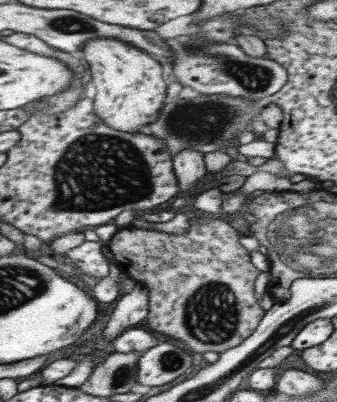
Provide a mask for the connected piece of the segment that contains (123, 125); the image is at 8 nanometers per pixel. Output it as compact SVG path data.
M113 38L87 40L81 52L89 68L90 82L96 90L93 96L95 118L124 133L137 133L142 126L157 118L159 110L163 108L166 88L159 62L149 58L145 52Z

